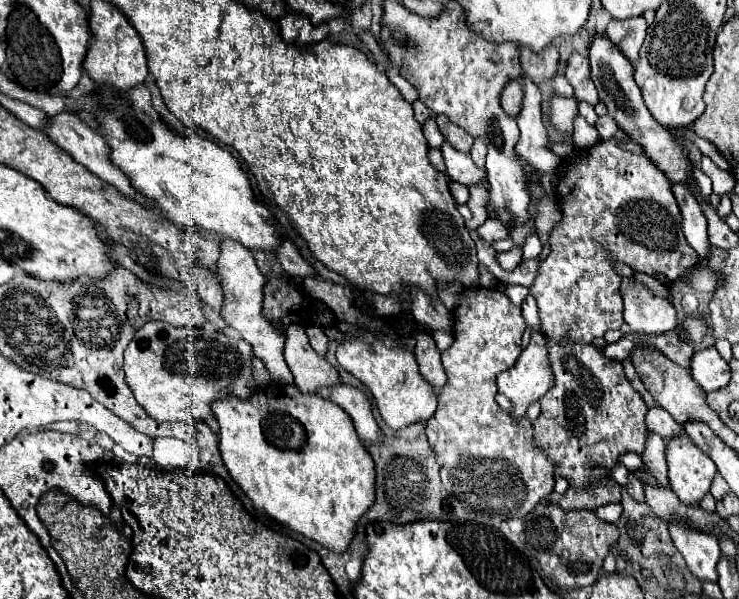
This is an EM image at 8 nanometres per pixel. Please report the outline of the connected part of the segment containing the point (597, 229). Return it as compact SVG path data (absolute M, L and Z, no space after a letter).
M615 138L597 142L583 150L573 164L563 166L555 186L555 196L561 198L563 220L551 230L551 254L541 262L539 276L531 286L531 294L539 306L541 332L547 338L589 344L607 330L619 330L623 326L623 300L619 294L621 280L613 270L613 262L625 262L633 270L651 276L663 274L667 282L675 282L697 262L697 252L681 234L681 212L673 198L669 178L665 178L649 158L621 150Z

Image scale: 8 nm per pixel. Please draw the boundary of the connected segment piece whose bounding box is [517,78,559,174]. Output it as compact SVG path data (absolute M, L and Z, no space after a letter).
M529 78L523 80L523 90L525 90L523 108L521 114L517 116L517 124L521 130L517 142L517 154L542 174L555 172L559 158L553 156L551 150L547 150L551 142L541 122L541 90Z

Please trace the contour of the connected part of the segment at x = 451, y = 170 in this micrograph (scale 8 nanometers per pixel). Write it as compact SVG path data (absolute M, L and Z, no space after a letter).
M445 142L441 146L443 156L445 156L445 166L447 166L447 174L451 180L457 180L465 186L471 186L475 182L479 182L479 178L483 178L483 170L479 170L475 166L475 162L471 160L469 154L459 152L457 148L451 148L449 142Z

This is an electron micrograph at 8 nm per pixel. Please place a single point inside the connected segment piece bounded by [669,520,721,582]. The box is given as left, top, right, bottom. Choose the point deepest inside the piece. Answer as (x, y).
(701, 551)

